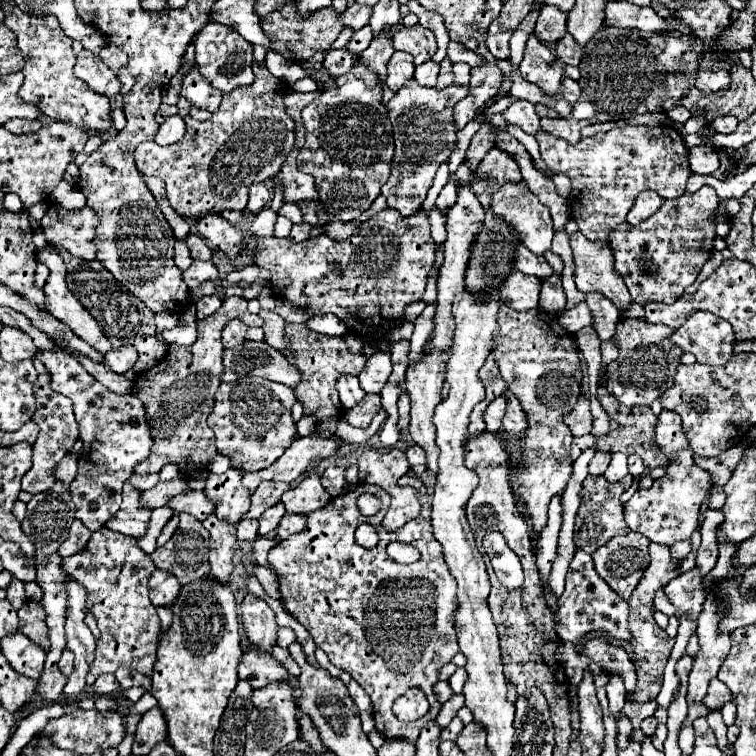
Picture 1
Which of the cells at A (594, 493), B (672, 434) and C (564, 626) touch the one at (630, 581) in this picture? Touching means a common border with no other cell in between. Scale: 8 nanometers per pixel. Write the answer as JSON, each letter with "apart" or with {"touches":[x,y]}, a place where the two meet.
{"A":{"touches":[609,540]},"B":{"touches":[642,534]},"C":{"touches":[604,580]}}

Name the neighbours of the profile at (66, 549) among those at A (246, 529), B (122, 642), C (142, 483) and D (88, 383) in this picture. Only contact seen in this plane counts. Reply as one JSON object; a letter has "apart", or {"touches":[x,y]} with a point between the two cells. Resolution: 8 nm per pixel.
{"A":"apart","B":{"touches":[69,556]},"C":"apart","D":{"touches":[84,524]}}

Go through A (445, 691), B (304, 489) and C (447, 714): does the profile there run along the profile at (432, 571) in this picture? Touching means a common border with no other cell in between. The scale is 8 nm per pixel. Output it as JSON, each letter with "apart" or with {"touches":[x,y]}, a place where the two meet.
{"A":{"touches":[434,692]},"B":{"touches":[320,507]},"C":{"touches":[438,711]}}

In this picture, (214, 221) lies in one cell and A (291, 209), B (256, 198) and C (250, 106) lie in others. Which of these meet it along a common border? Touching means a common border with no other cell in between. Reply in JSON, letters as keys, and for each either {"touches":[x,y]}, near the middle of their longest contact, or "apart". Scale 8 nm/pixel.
{"A":"apart","B":"apart","C":{"touches":[208,213]}}

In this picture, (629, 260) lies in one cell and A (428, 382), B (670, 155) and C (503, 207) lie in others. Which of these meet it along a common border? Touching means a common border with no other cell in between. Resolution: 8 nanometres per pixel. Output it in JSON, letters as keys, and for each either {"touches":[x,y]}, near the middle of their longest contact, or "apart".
{"A":"apart","B":{"touches":[612,230]},"C":"apart"}

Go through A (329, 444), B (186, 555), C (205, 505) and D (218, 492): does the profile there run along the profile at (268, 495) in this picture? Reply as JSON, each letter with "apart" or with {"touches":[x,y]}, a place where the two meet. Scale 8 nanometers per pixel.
{"A":{"touches":[272,480]},"B":"apart","C":"apart","D":{"touches":[249,506]}}

